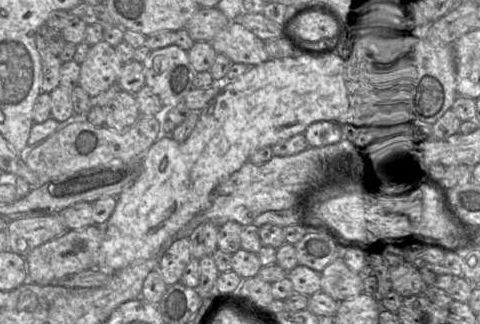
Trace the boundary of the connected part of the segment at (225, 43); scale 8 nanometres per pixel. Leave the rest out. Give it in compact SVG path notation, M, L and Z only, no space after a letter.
M236 21L221 30L211 45L217 54L225 55L233 63L255 66L269 60L265 42Z

